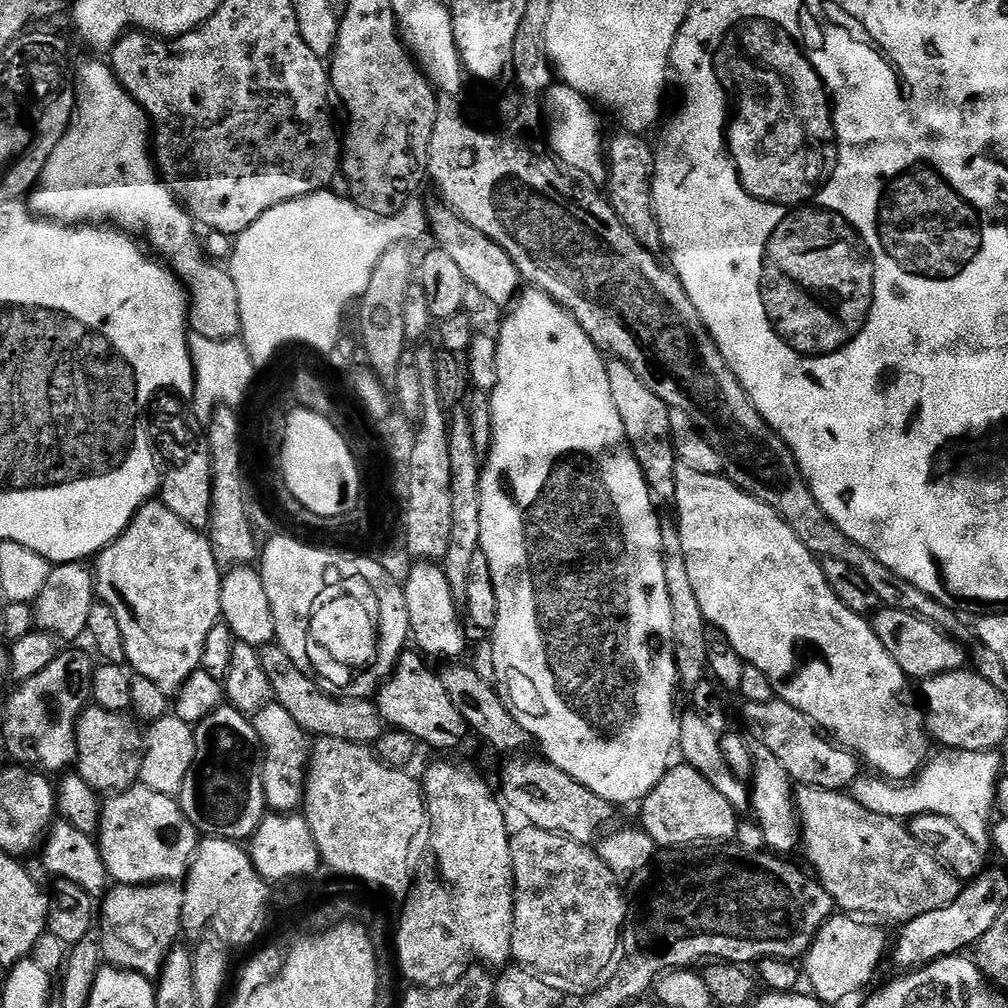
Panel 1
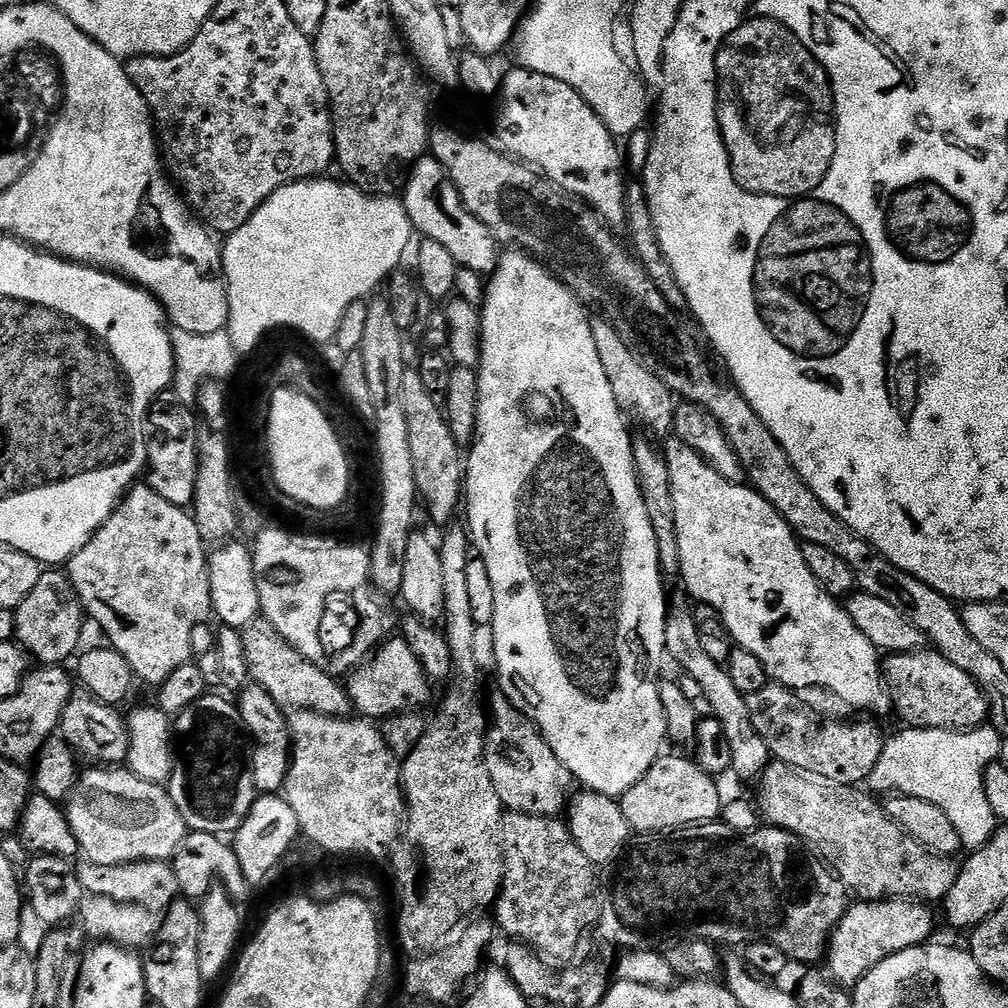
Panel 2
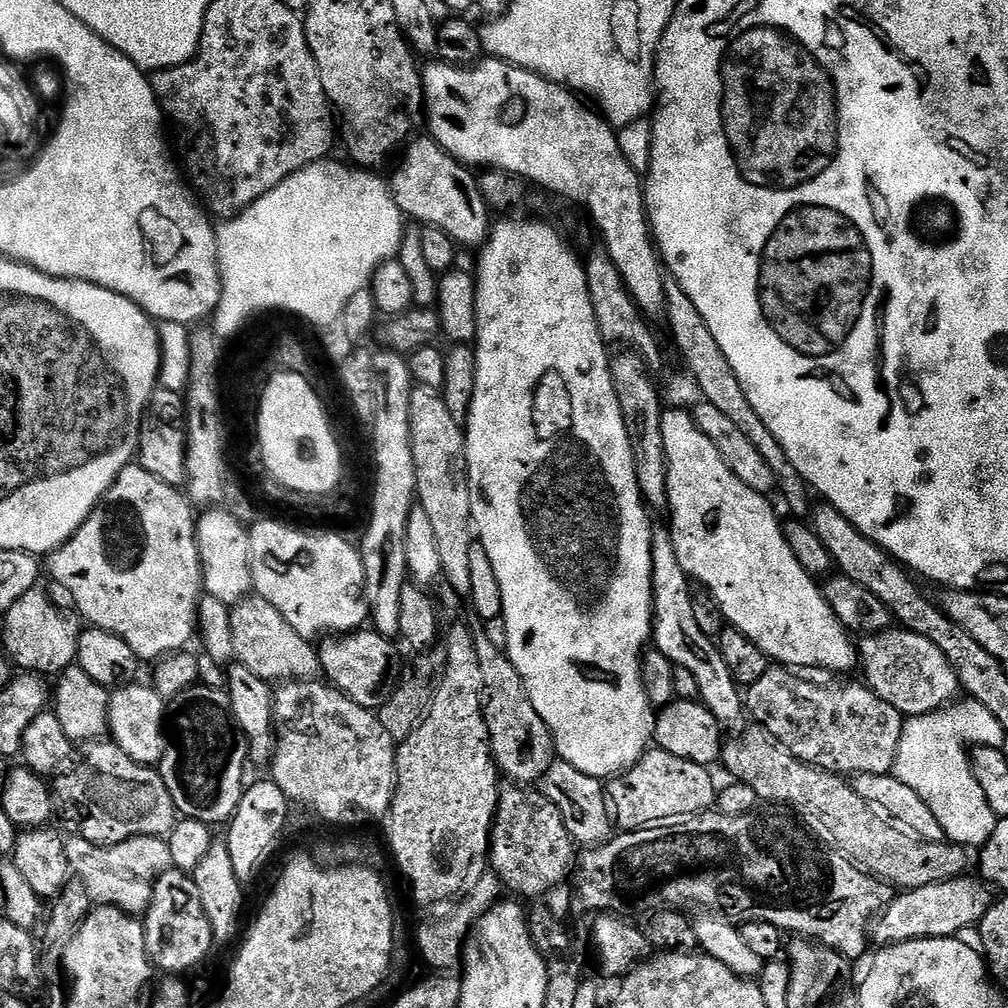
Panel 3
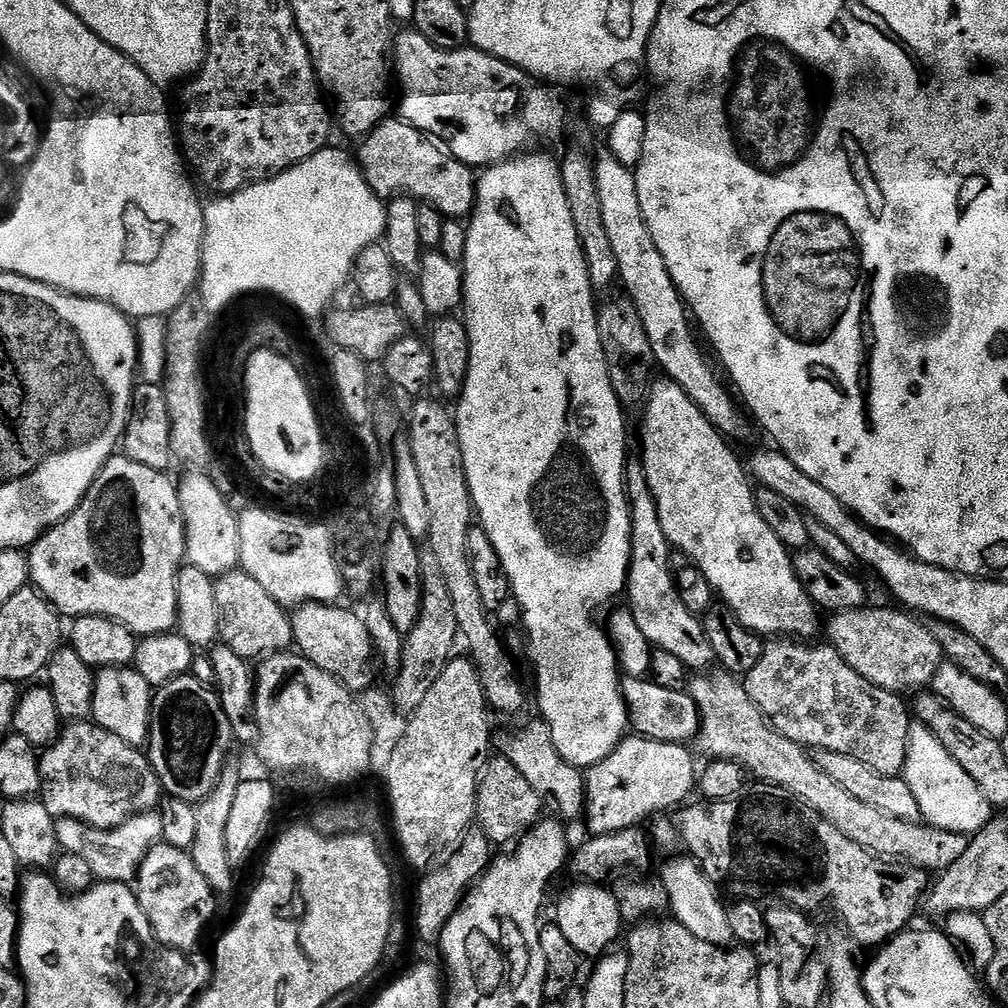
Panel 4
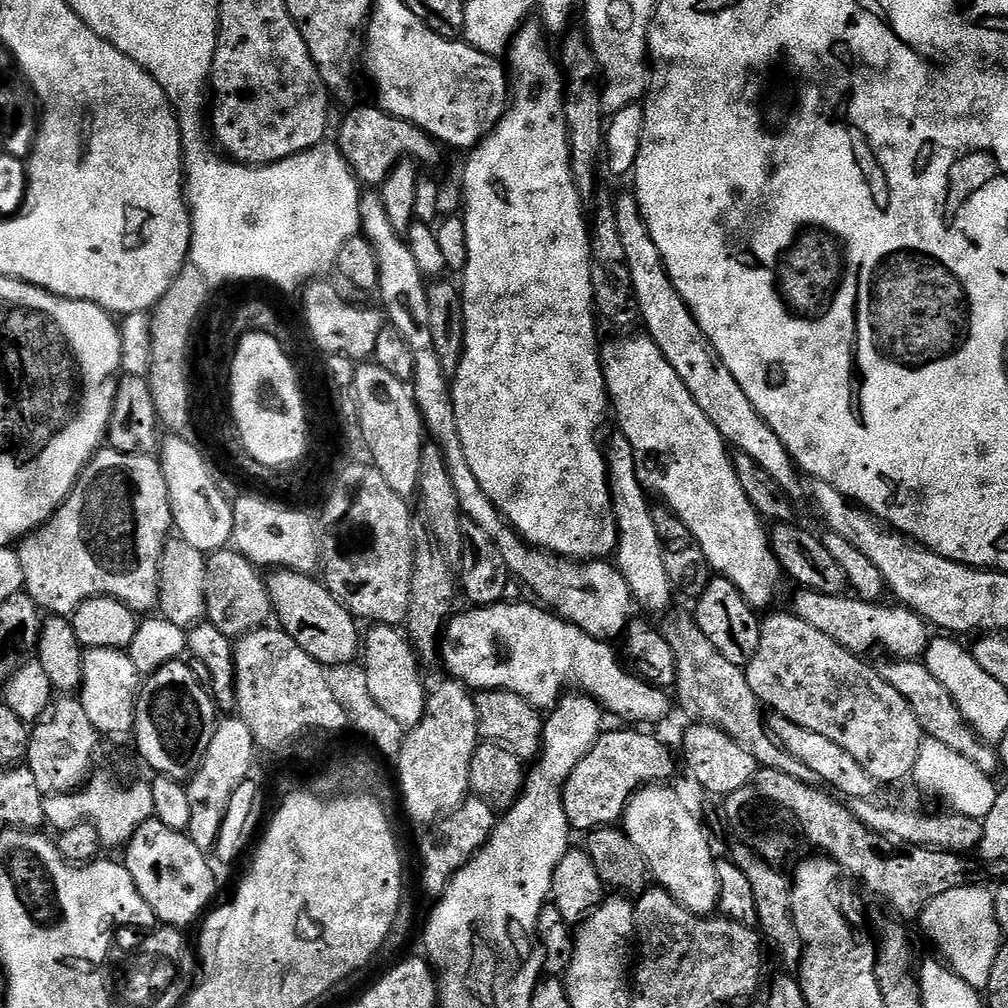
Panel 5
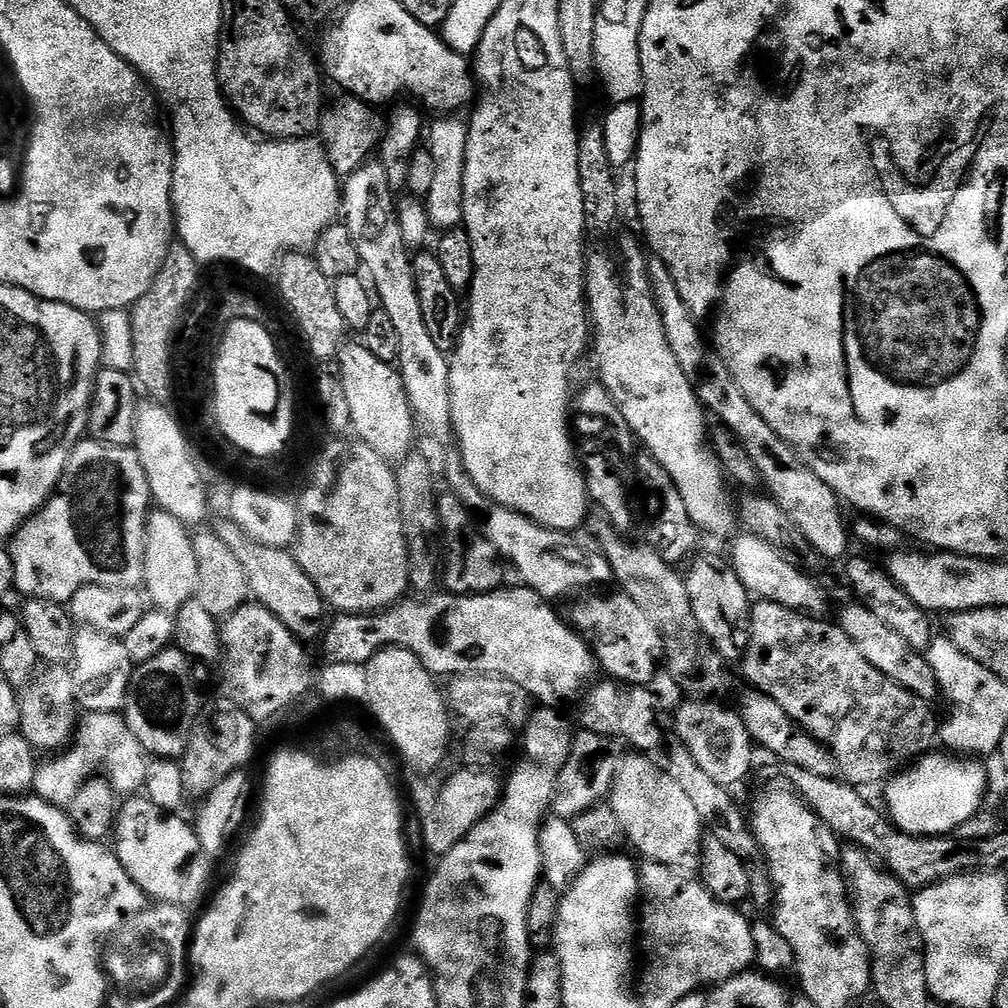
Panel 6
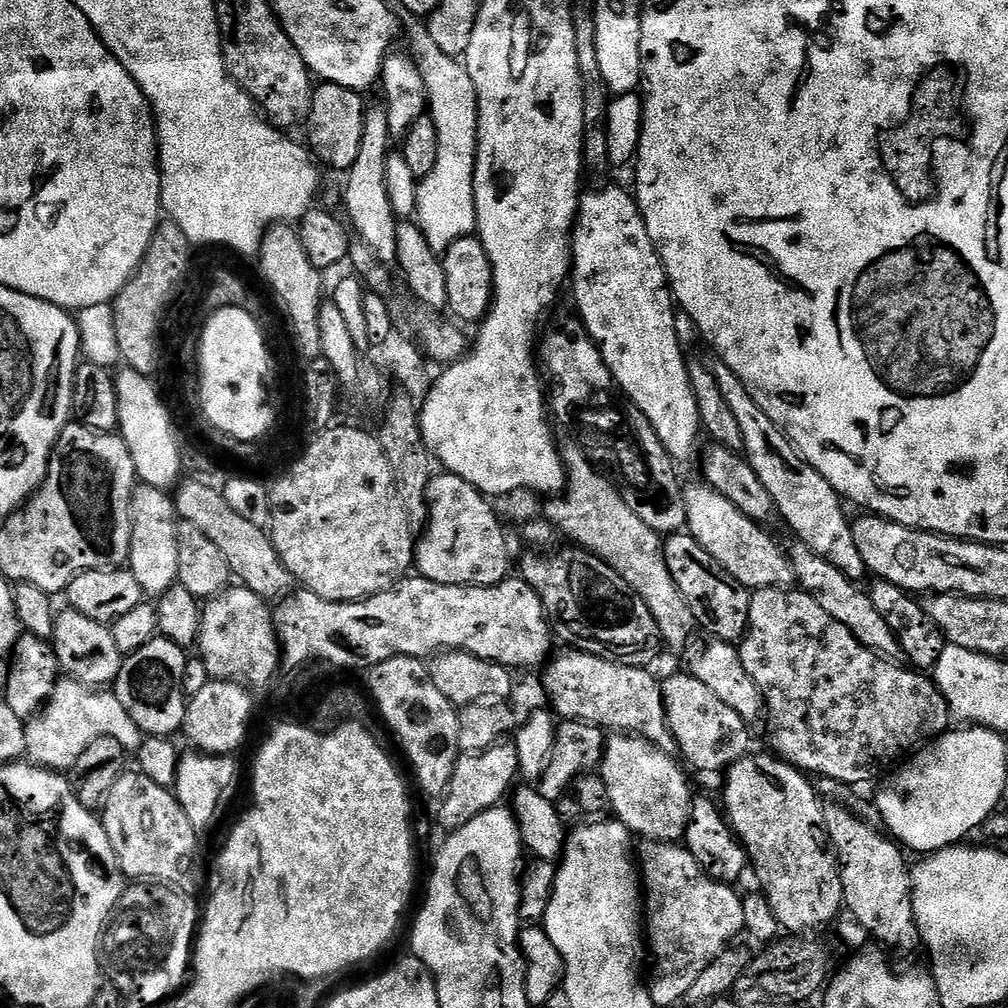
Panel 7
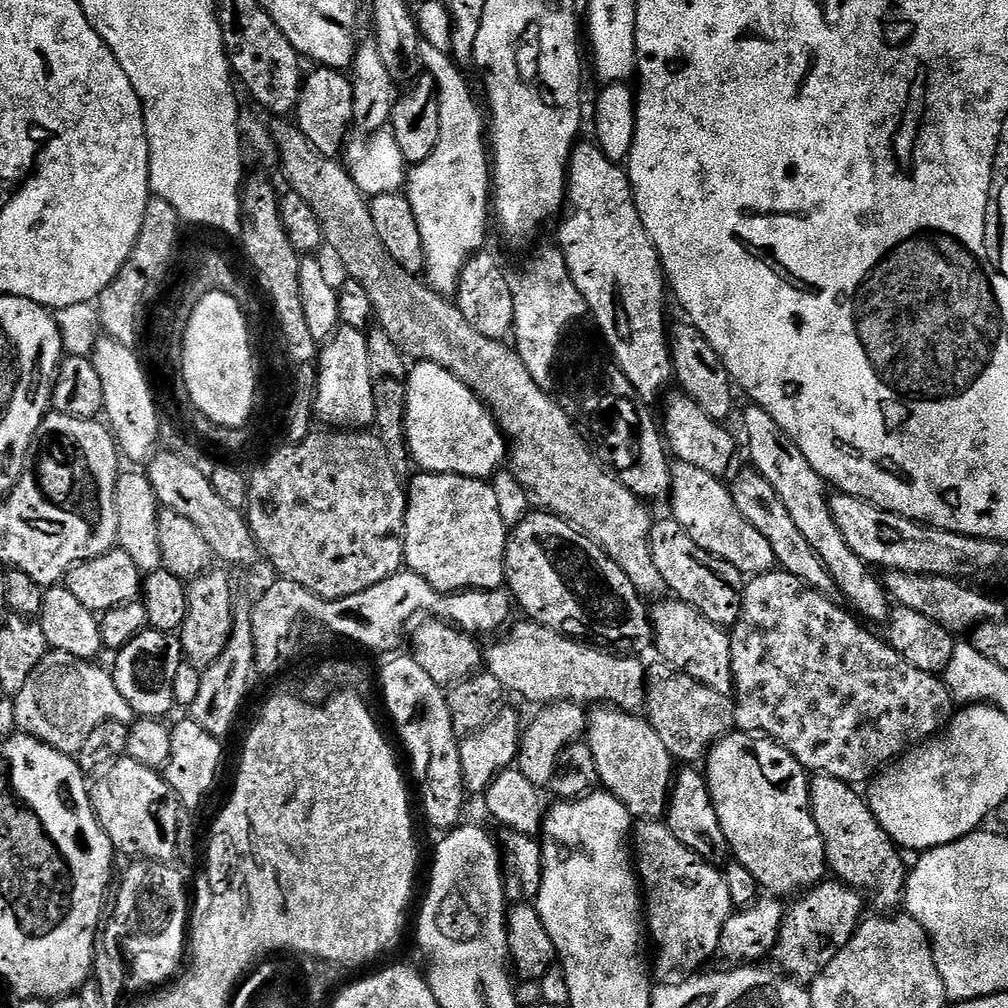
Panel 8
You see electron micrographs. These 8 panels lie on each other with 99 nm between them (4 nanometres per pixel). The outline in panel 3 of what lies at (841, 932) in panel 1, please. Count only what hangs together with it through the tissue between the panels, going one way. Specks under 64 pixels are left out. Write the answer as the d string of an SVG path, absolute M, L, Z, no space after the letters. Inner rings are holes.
M972 874L955 876L952 880L934 882L930 886L910 888L893 895L888 907L875 917L870 936L880 946L943 936L956 938L963 928L979 925L993 903L993 889Z

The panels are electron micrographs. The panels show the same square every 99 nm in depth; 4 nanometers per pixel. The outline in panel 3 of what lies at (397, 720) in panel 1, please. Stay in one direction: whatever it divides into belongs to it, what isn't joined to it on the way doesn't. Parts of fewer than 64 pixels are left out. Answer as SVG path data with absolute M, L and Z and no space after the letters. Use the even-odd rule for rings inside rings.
M357 630L325 639L318 651L320 667L327 683L358 702L358 706L379 710L394 694L402 679L400 660L392 644L395 643L389 637L375 630Z

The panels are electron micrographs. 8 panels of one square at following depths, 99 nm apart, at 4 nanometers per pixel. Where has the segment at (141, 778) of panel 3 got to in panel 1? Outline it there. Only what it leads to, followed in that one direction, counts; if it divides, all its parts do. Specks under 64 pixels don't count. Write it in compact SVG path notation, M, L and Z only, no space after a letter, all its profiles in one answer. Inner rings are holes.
M133 786L109 795L100 810L98 843L102 862L117 885L166 884L187 877L188 865L196 854L198 833L180 809L179 799Z

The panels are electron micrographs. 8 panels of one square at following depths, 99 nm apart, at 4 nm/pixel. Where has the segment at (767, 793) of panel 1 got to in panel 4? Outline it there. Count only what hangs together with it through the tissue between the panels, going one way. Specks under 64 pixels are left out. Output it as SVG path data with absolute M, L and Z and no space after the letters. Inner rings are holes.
M629 459L624 481L632 519L632 549L626 597L628 596L627 603L630 605L634 622L638 622L638 630L646 634L653 649L674 654L674 658L681 660L689 670L711 669L708 667L714 664L716 655L704 633L701 617L690 614L690 610L682 606L682 598L676 589L674 568L672 572L674 549L668 543L666 530L662 530L658 506L654 502L654 494L650 494L650 482L646 482L644 466L639 459Z

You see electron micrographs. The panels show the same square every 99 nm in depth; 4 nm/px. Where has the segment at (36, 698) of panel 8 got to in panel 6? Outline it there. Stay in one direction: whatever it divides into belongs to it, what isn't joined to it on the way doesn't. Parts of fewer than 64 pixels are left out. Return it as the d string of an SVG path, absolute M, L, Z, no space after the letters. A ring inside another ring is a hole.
M89 712L79 721L71 747L49 760L52 760L49 764L41 763L37 767L34 792L37 796L56 802L59 801L59 796L75 796L83 784L101 770L106 773L107 779L112 781L117 793L139 793L144 787L149 757L123 715L114 712Z

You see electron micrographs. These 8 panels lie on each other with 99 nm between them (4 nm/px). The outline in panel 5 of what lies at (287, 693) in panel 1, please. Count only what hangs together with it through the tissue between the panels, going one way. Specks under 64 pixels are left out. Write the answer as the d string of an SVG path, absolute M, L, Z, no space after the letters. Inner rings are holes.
M235 547L220 548L207 557L206 566L206 620L218 626L222 634L239 638L247 632L265 627L273 619L274 609L268 597L265 577Z

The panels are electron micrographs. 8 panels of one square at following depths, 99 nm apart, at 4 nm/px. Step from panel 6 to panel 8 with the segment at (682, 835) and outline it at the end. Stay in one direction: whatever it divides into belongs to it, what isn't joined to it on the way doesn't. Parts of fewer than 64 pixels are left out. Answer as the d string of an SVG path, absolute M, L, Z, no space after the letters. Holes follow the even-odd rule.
M611 706L593 707L588 712L586 745L597 763L599 783L620 799L633 818L660 820L665 815L674 783L674 761L643 715Z

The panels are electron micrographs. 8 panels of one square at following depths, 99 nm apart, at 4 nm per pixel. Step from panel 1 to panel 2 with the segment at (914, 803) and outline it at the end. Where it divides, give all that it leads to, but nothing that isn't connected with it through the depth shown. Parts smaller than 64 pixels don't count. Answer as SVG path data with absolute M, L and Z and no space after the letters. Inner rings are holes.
M905 727L905 732L887 737L882 758L867 778L867 787L873 793L913 796L938 806L954 822L954 830L958 830L965 849L983 848L998 827L994 810L990 810L986 800L984 772L999 761L1005 743L999 727L988 727L967 730Z

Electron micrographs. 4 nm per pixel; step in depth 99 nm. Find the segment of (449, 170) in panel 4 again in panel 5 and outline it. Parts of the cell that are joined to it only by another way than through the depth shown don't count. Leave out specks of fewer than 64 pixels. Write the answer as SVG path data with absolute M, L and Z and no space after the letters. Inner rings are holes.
M353 107L340 124L340 153L346 158L348 169L356 175L361 185L380 186L401 160L411 158L417 165L436 164L440 160L441 145L427 136L421 128L415 128L404 120L386 114L380 107Z

